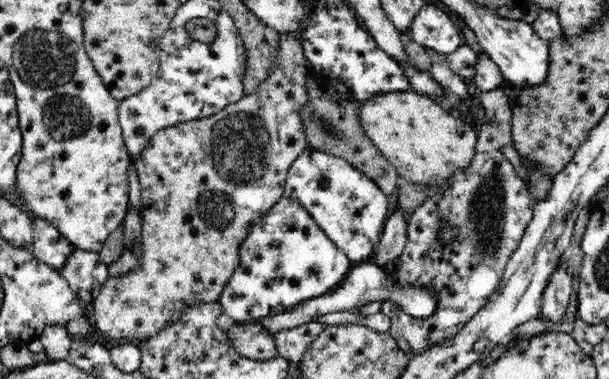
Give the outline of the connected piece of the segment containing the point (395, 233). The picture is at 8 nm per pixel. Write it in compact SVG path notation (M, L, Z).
M396 209L385 220L379 245L375 249L374 263L378 266L385 267L388 262L391 262L395 258L399 258L403 253L405 244L408 237L408 223L409 219L405 218L407 215Z

